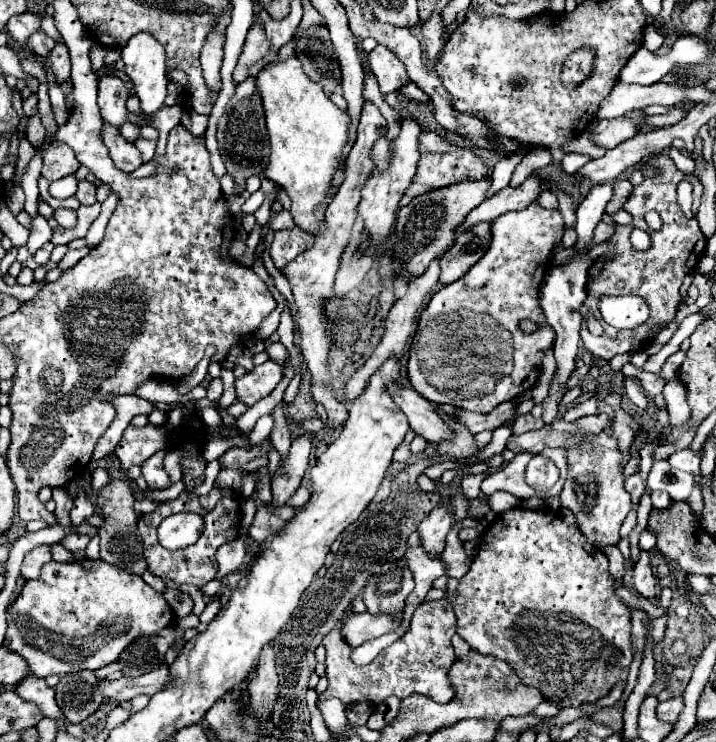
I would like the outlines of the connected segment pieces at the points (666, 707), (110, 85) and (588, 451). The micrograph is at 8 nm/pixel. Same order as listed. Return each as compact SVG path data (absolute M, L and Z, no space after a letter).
M677 696L677 698L669 698L669 700L661 702L657 706L657 716L669 724L675 724L681 710L683 710L683 696Z
M101 76L99 80L99 108L101 116L107 124L121 130L125 122L129 122L129 110L125 106L129 98L129 90L125 82L117 76Z
M555 420L553 424L531 430L521 436L511 436L507 440L507 448L513 452L529 452L539 454L545 448L561 448L567 452L569 474L565 486L559 494L561 506L569 508L577 516L577 528L587 536L587 540L595 548L603 548L619 542L619 528L627 514L631 512L631 496L625 490L623 476L623 454L617 446L617 440L611 434L611 428L605 428L597 436L585 436L579 432L577 422Z

